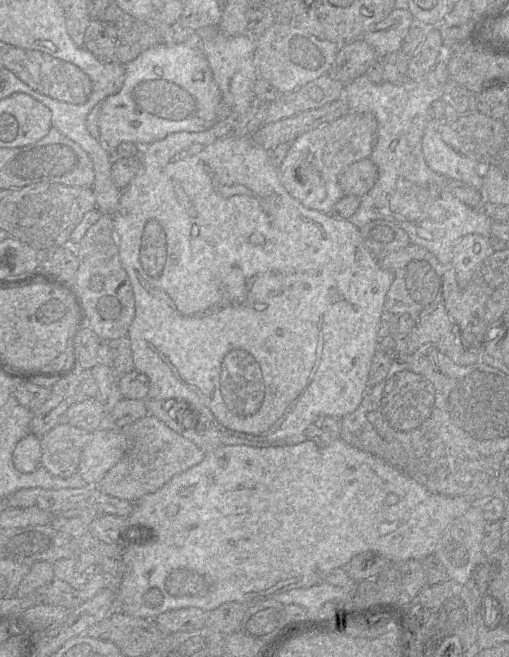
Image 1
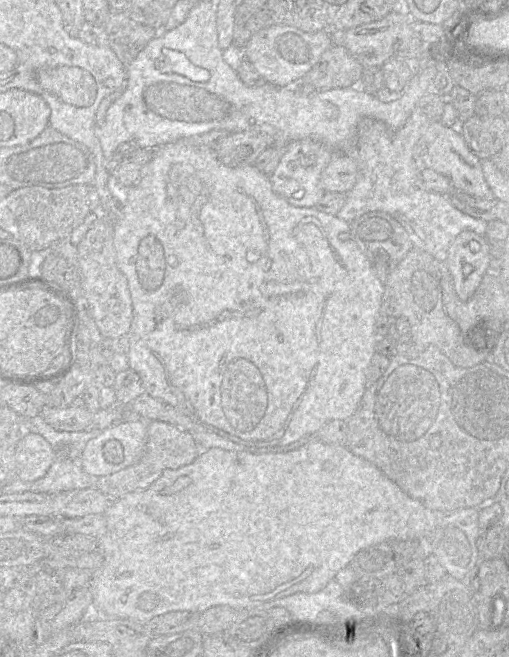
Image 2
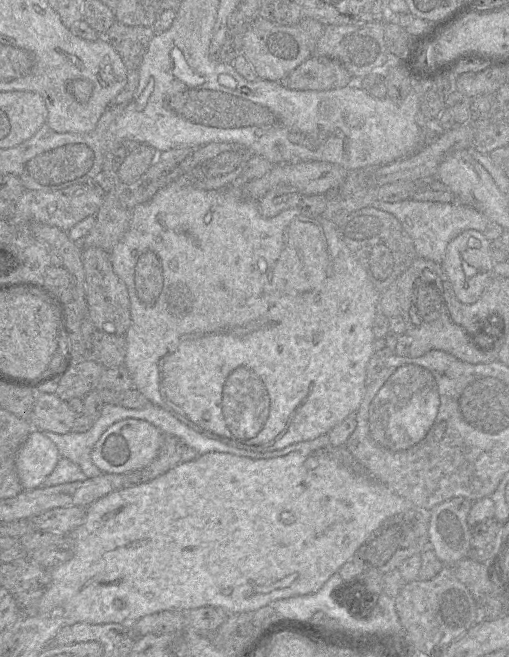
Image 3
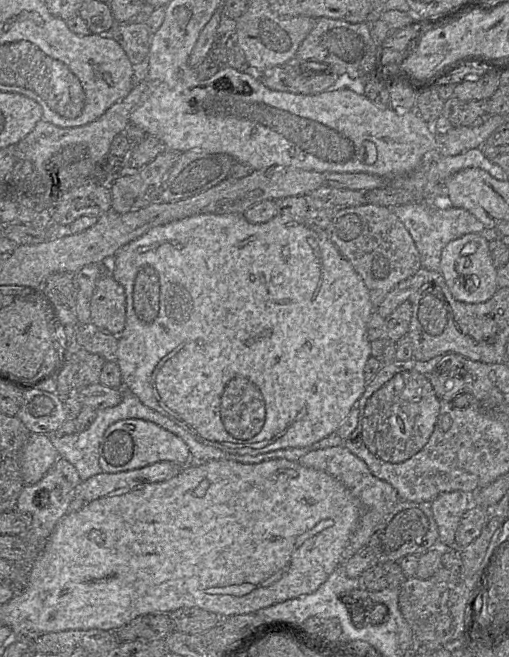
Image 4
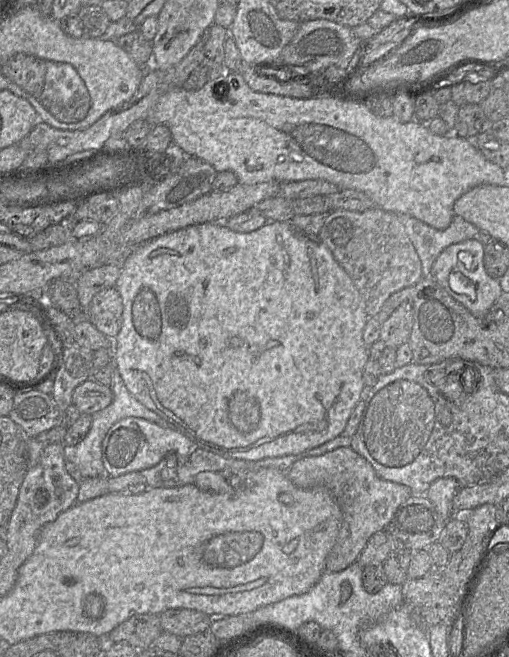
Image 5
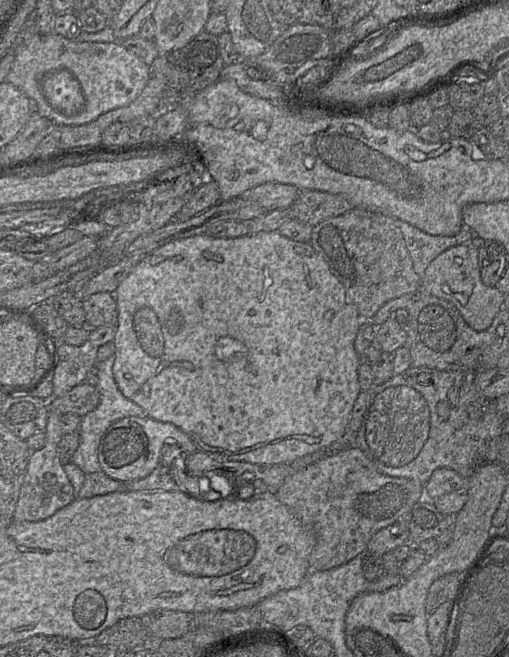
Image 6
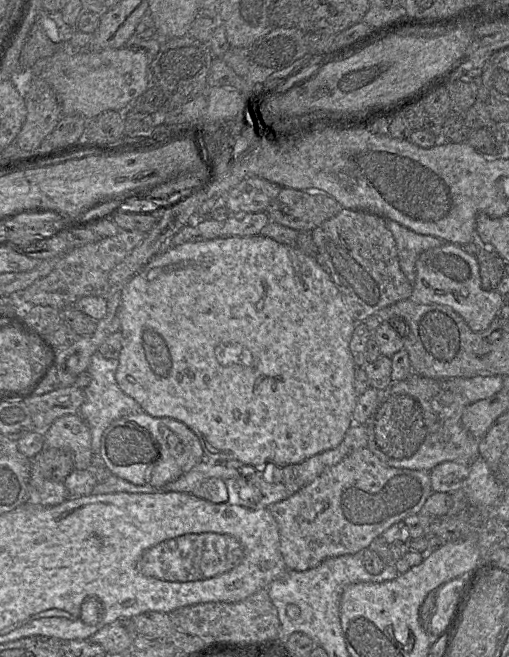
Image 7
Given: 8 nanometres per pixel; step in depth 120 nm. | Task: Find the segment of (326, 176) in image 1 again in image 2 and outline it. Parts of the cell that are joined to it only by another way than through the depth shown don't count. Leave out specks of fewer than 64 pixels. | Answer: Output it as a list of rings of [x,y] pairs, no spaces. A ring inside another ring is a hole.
[[[310,138],[289,143],[283,149],[281,160],[270,176],[273,191],[293,206],[314,207],[326,192],[321,184],[321,175],[335,153],[338,152]]]

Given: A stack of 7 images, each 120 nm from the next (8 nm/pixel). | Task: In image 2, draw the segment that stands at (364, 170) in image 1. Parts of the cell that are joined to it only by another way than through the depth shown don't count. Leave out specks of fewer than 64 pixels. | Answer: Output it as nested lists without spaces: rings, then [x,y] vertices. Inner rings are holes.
[[[335,153],[321,175],[321,184],[326,192],[346,193],[357,180],[358,164],[354,155]]]

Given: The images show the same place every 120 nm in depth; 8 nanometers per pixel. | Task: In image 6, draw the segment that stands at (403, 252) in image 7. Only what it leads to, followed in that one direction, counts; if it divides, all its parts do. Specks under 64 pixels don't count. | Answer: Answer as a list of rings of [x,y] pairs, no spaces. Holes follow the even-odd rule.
[[[395,219],[395,224],[403,234],[413,268],[421,281],[426,268],[438,255],[453,246],[469,243],[474,236],[474,232],[464,224],[457,235],[450,237],[427,234],[400,219]]]

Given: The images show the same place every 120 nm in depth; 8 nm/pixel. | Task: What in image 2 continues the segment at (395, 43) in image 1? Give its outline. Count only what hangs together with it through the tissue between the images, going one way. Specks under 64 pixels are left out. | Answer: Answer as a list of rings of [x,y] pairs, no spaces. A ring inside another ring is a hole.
[[[410,9],[409,16],[392,11],[380,20],[336,32],[330,37],[333,45],[345,47],[363,68],[382,66],[395,56],[395,42],[404,24],[410,24]]]

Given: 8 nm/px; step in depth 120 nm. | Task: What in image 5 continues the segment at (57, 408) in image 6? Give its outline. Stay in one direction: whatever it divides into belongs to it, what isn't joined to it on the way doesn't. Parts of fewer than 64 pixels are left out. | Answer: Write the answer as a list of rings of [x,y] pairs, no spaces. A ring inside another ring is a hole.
[[[91,379],[78,385],[72,395],[74,404],[80,413],[94,414],[111,404],[113,392],[110,386],[102,385]]]

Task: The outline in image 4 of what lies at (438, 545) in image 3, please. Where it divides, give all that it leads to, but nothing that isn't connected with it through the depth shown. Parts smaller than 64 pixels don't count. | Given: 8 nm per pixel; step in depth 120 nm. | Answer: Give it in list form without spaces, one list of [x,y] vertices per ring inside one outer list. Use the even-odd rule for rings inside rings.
[[[462,490],[444,492],[431,502],[433,517],[438,527],[439,545],[455,546],[455,532],[463,514],[472,506],[472,493]]]

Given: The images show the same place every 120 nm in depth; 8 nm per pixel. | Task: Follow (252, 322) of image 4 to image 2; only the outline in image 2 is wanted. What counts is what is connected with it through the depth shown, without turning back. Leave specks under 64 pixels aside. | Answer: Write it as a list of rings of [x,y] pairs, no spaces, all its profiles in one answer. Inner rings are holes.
[[[184,140],[166,144],[152,151],[152,158],[145,167],[138,182],[127,189],[127,201],[122,208],[121,217],[114,223],[114,248],[116,263],[119,270],[125,275],[131,294],[133,318],[127,333],[129,340],[129,369],[134,370],[140,377],[144,391],[157,399],[163,400],[180,412],[218,430],[225,431],[242,439],[242,445],[255,447],[273,447],[291,444],[305,436],[316,436],[320,428],[327,422],[335,419],[348,420],[357,410],[364,392],[369,385],[367,369],[373,355],[376,353],[377,342],[376,322],[382,314],[381,304],[384,294],[384,284],[376,276],[368,258],[360,250],[350,234],[350,224],[345,220],[317,210],[315,207],[297,207],[277,195],[273,189],[270,177],[259,171],[254,164],[243,167],[228,167],[217,157],[209,146],[193,146]]]

